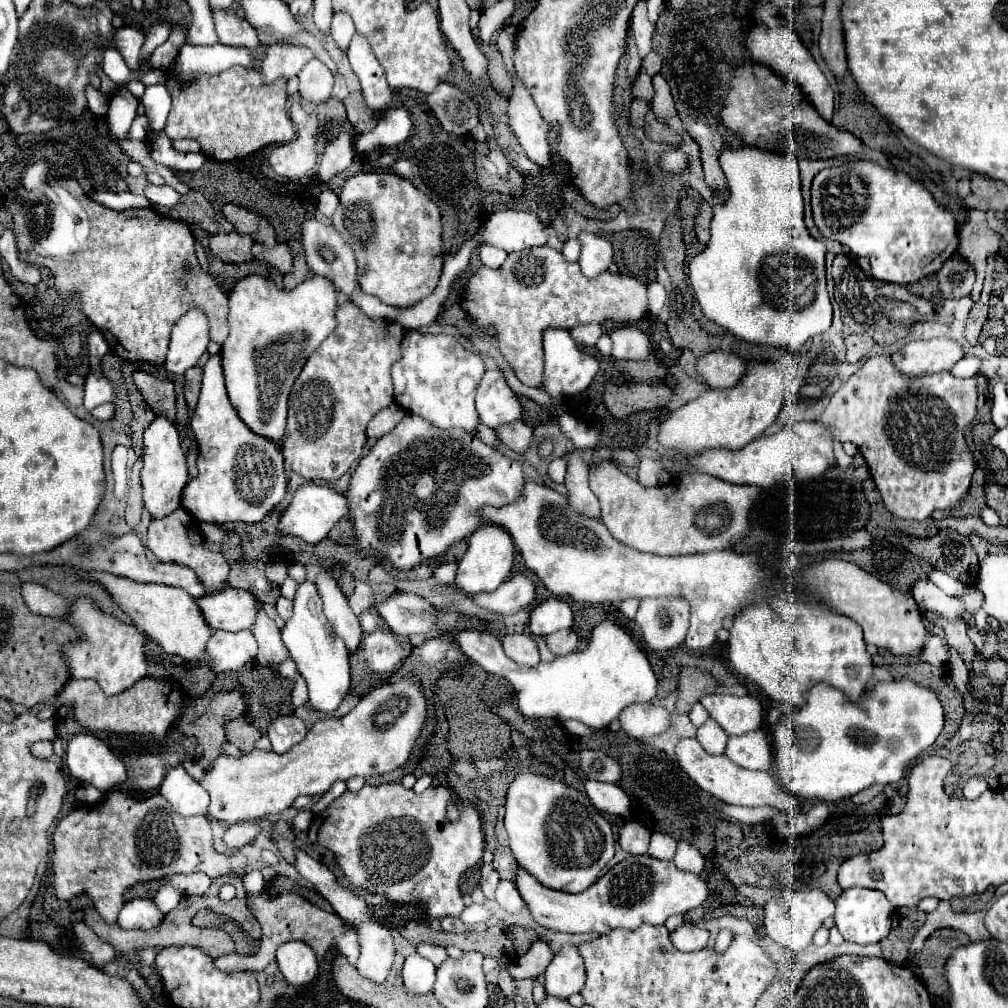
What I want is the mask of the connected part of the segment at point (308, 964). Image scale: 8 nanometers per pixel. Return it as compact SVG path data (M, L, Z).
M302 941L282 943L276 949L276 961L284 979L292 987L304 987L318 975L318 961L314 951Z

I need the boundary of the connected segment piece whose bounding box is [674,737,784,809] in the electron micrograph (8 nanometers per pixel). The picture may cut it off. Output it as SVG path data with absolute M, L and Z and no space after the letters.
M684 737L676 743L674 747L676 751L676 759L678 765L682 767L682 771L706 793L730 803L730 805L746 805L746 807L776 807L776 809L784 809L778 807L780 801L784 803L784 799L778 799L778 783L774 781L774 777L770 777L768 771L750 771L744 767L738 767L736 763L732 763L726 755L710 755L706 753L700 743L694 737Z

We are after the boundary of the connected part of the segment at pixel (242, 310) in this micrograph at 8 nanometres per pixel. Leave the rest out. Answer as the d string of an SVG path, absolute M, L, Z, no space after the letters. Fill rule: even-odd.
M248 275L236 281L232 291L228 293L228 339L222 345L220 357L222 357L222 369L226 377L226 389L230 403L238 411L240 419L258 435L264 435L278 445L282 445L284 425L286 425L286 409L288 409L288 395L292 389L292 383L300 375L306 359L314 353L314 349L336 329L336 289L334 285L314 275L312 279L306 279L296 289L286 291L278 289L274 281L264 279L260 275Z

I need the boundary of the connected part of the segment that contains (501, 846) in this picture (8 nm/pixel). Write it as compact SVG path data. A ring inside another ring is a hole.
M502 813L498 815L498 821L496 821L496 841L498 841L498 847L494 851L494 869L500 873L502 879L512 879L516 877L518 873L518 863L516 859L512 857L512 851L508 847L508 837L506 837L506 829L504 829L504 821L502 821Z

